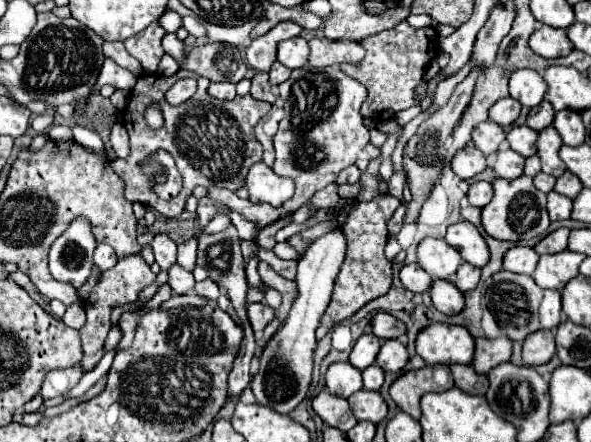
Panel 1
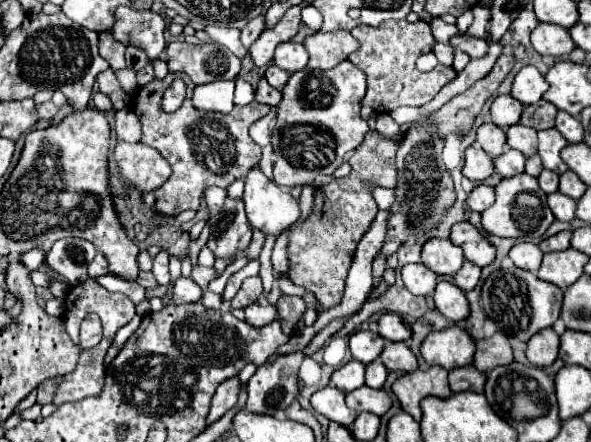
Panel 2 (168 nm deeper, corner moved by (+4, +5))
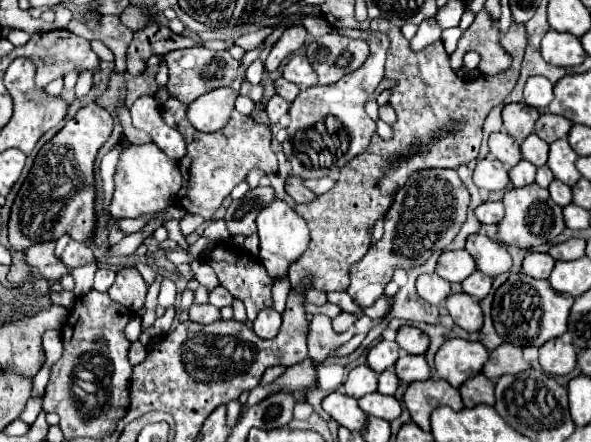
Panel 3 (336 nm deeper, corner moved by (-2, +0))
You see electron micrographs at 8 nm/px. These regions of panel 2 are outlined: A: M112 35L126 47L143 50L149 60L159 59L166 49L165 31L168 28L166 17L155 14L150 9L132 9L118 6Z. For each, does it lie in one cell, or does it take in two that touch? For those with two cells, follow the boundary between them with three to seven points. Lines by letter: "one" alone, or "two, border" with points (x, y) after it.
A: one

